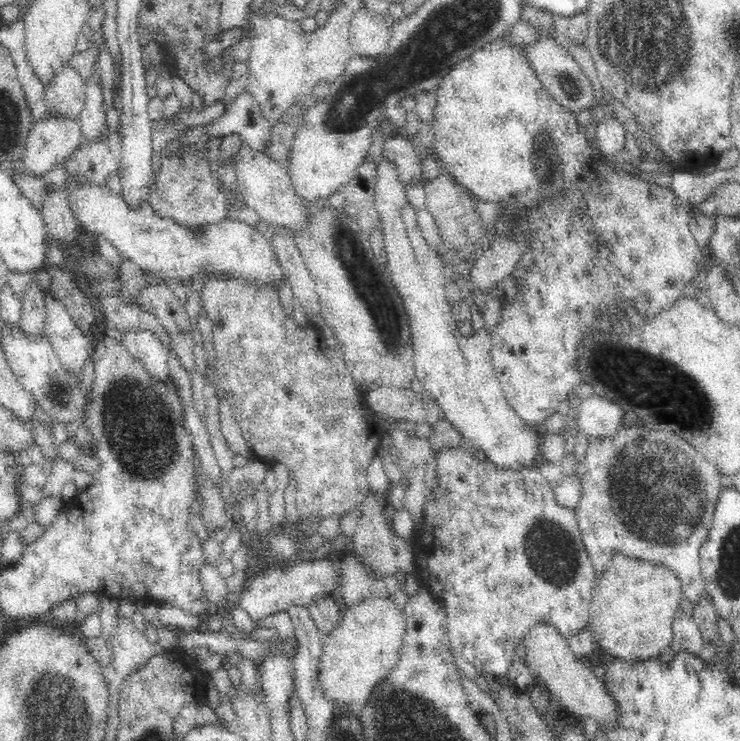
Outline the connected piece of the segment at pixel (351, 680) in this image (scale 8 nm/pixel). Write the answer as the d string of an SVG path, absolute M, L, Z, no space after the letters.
M392 594L368 598L344 607L338 626L324 637L318 677L324 697L338 704L365 704L375 687L396 667L405 635L403 611L394 606Z

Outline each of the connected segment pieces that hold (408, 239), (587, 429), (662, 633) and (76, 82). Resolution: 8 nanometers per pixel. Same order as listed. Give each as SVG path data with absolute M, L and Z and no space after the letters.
M382 156L376 164L375 206L383 225L384 252L387 253L385 271L396 287L408 315L411 340L415 350L415 376L420 380L426 396L436 400L441 408L442 418L451 422L464 434L464 442L469 449L482 451L486 458L492 464L500 466L500 469L533 468L536 466L533 462L538 456L539 442L543 437L537 433L536 428L524 424L524 421L510 408L491 363L491 335L482 328L478 334L471 337L462 336L456 328L457 322L444 289L445 266L439 254L422 235L421 226L417 220L417 210L406 199L405 187L399 179L396 164L388 160L387 156Z
M596 394L588 399L583 399L578 406L578 427L577 430L584 432L588 438L602 438L614 434L618 429L623 426L623 416L626 410L622 409L618 404L608 400L607 398L600 397Z
M615 554L605 572L595 580L592 596L588 627L594 635L596 645L600 645L610 656L631 663L658 659L674 638L674 619L684 610L680 579L668 567L648 561L637 561L621 554Z
M67 64L56 72L56 76L49 83L44 84L44 94L47 115L77 118L83 109L86 98L84 79Z

